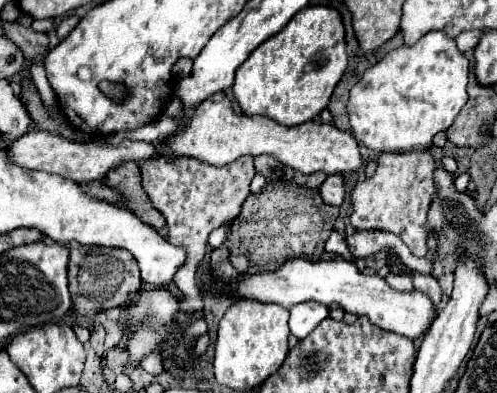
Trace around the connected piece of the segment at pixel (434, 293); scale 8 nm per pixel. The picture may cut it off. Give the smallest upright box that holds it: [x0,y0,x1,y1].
[413,272,441,306]

